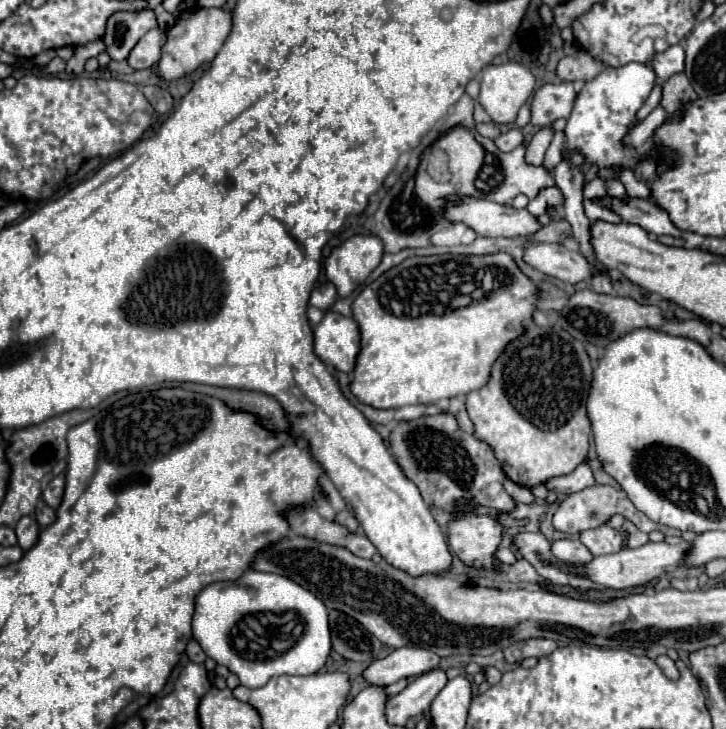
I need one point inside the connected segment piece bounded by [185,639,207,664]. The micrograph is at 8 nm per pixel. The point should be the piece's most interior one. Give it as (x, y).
(193, 650)

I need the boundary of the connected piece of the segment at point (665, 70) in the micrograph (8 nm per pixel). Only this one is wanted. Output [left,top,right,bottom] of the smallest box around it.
[647,44,685,80]

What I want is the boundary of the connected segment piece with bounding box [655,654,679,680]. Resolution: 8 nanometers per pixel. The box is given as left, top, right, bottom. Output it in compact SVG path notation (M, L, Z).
M667 654L659 656L655 662L657 662L657 664L663 668L663 672L665 672L665 676L667 676L667 678L671 678L671 680L677 680L677 678L679 678L679 670L677 670L675 662L673 662L673 660L671 660Z

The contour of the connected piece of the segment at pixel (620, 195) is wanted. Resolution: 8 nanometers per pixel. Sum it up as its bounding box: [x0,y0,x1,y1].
[607,180,629,202]

